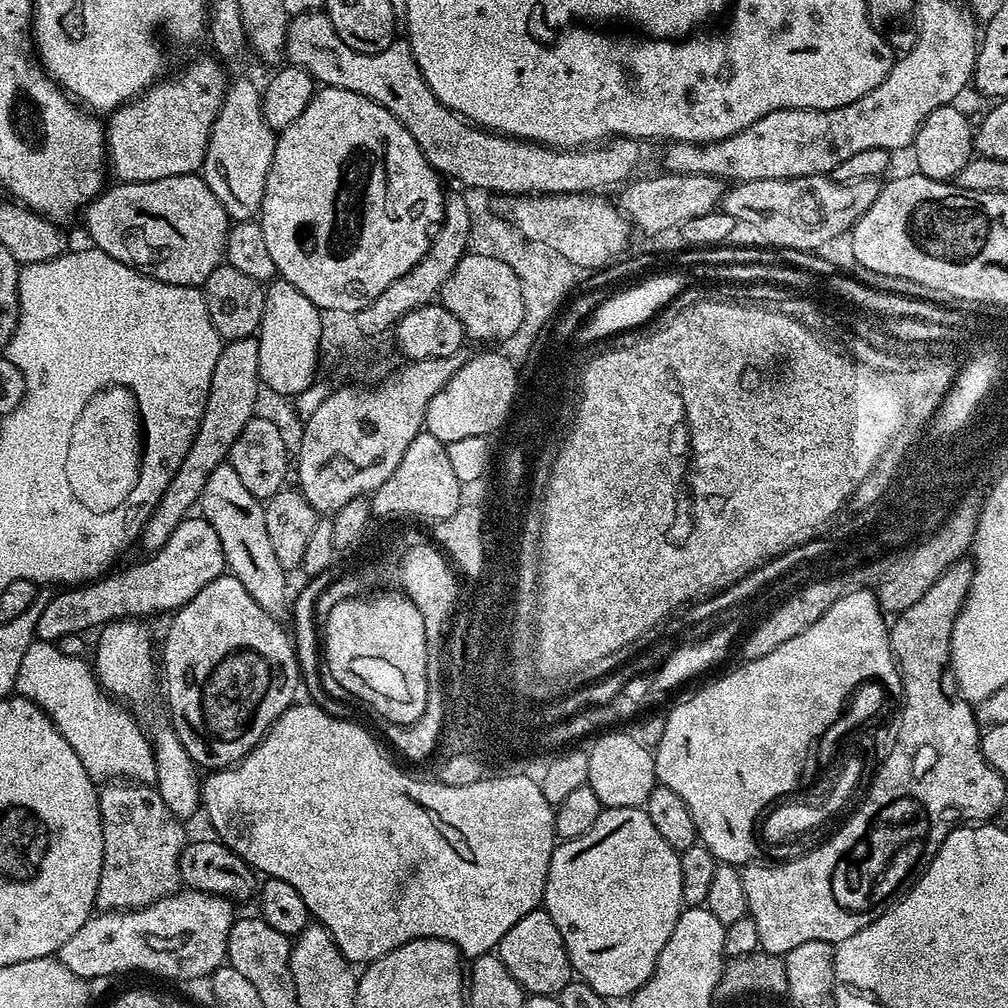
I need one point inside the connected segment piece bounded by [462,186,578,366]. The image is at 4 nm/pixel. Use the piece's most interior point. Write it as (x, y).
(546, 278)

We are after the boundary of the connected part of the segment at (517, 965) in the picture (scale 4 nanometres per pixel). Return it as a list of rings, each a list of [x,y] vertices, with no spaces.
[[[543,910],[526,914],[526,918],[518,918],[518,922],[514,922],[514,926],[510,926],[510,930],[506,930],[500,939],[498,955],[506,970],[510,970],[512,977],[524,987],[525,993],[533,996],[559,997],[562,986],[574,978],[562,934],[558,934],[554,918],[550,918],[550,914]]]

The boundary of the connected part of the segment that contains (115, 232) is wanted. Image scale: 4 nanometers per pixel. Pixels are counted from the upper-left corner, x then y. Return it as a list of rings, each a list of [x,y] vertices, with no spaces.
[[[203,175],[171,176],[170,178],[158,178],[150,182],[134,182],[133,184],[116,182],[113,183],[113,185],[113,188],[111,188],[111,186],[105,187],[100,195],[89,200],[82,212],[84,224],[88,227],[88,236],[92,239],[89,241],[91,241],[95,247],[102,249],[106,254],[110,254],[110,258],[114,258],[118,262],[130,266],[135,272],[140,272],[143,276],[151,276],[153,280],[161,280],[167,284],[186,286],[187,288],[202,286],[206,282],[206,278],[210,278],[210,274],[214,274],[214,270],[220,264],[225,263],[226,253],[228,251],[230,221],[226,210],[222,206],[222,202],[218,202],[214,190],[210,190],[210,186],[206,186]]]

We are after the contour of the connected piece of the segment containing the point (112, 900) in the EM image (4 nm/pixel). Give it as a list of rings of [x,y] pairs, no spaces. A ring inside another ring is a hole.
[[[108,782],[108,784],[99,789],[100,794],[100,821],[102,822],[102,874],[98,878],[98,894],[96,895],[96,908],[100,912],[114,912],[125,909],[148,907],[159,899],[174,895],[181,891],[180,883],[180,855],[184,852],[186,843],[186,835],[184,836],[184,828],[181,817],[174,815],[170,810],[170,806],[166,806],[166,802],[162,802],[159,792],[148,782]]]

